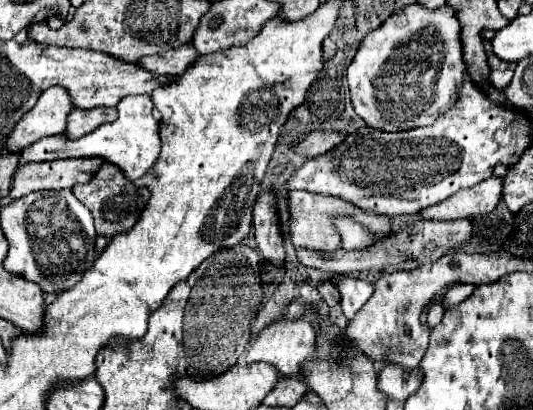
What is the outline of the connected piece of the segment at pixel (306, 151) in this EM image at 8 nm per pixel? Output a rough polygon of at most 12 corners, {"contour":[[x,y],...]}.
{"contour":[[307,132],[295,152],[317,158],[339,146],[345,132]]}

